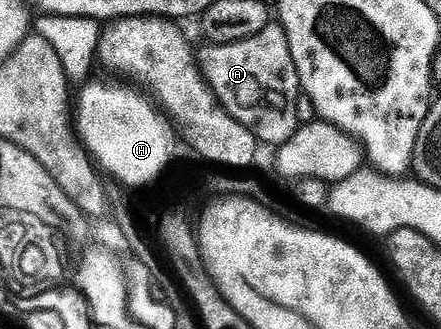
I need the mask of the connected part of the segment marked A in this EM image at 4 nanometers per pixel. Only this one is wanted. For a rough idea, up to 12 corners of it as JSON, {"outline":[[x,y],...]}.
{"outline":[[282,25],[197,55],[219,103],[260,144],[301,126]]}

